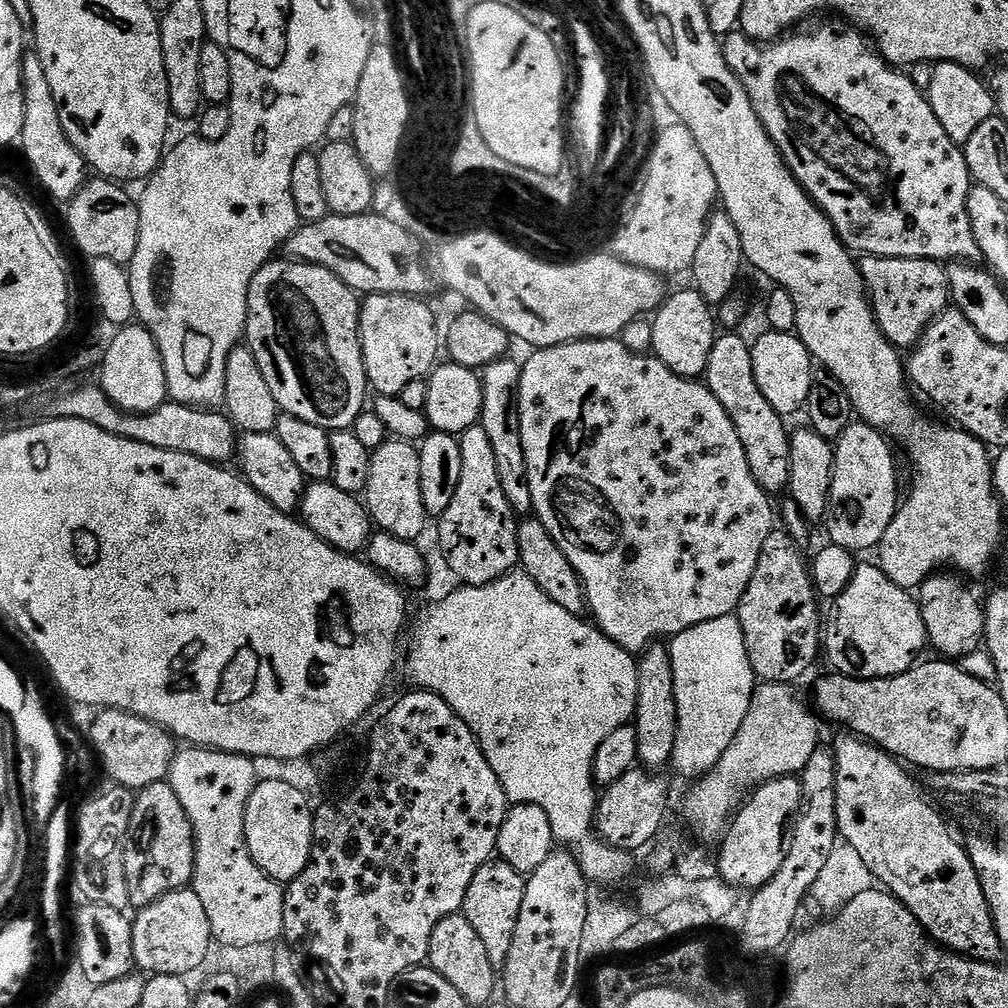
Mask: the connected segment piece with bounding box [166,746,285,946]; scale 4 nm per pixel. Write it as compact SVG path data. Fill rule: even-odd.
M186 746L173 755L166 780L186 810L195 836L195 866L191 887L205 907L212 939L219 945L254 946L277 943L284 933L284 888L264 874L250 858L245 842L245 807L260 781L251 757L199 746Z

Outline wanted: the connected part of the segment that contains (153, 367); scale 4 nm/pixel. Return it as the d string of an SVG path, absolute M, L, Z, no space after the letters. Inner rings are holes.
M139 323L121 327L118 338L111 343L103 364L98 368L98 374L99 387L124 412L153 412L169 399L162 354L148 329Z

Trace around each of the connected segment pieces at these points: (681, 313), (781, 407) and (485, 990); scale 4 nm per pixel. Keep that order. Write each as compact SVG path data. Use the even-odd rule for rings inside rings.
M695 290L676 292L667 297L651 317L654 326L652 352L674 374L689 378L703 377L710 350L718 335L718 321L713 309Z
M764 330L756 344L754 340L751 349L754 382L758 382L758 390L762 390L766 402L770 402L776 413L785 418L791 418L795 412L803 413L810 398L814 361L800 337L790 332Z
M463 914L447 916L434 926L434 934L430 938L430 950L428 951L427 963L466 998L474 1006L484 1004L492 996L492 991L498 988L498 972L492 967L490 958L486 955L486 949L482 946L478 933L474 926L466 922Z

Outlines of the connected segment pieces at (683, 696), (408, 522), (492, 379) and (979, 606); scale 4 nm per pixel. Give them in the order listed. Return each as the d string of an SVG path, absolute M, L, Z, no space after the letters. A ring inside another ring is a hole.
M733 614L731 616L723 616L722 618L714 618L710 622L702 622L698 626L694 626L682 634L671 637L670 648L674 653L674 663L676 665L676 701L678 702L678 738L676 739L674 764L675 767L680 767L682 775L692 776L691 778L699 778L705 776L705 774L716 765L718 758L722 758L722 754L724 754L730 746L730 742L734 742L734 738L742 726L742 718L746 718L746 714L750 710L752 690L756 687L758 681L754 674L754 670L750 666L750 658L746 654L746 642L742 634L739 615Z
M388 438L372 452L370 478L364 487L362 499L373 525L379 531L409 542L419 541L424 527L430 523L430 517L422 502L420 450L413 441Z
M513 358L495 360L482 369L482 414L478 427L486 430L490 438L490 447L494 450L494 463L498 469L498 482L502 485L502 494L510 502L513 513L520 518L528 518L534 512L534 498L530 494L530 482L526 470L526 450L522 450L522 430L520 429L520 390L521 361Z
M933 574L920 585L918 603L926 626L928 644L936 647L941 657L959 662L971 652L981 651L984 644L984 605L956 574Z

